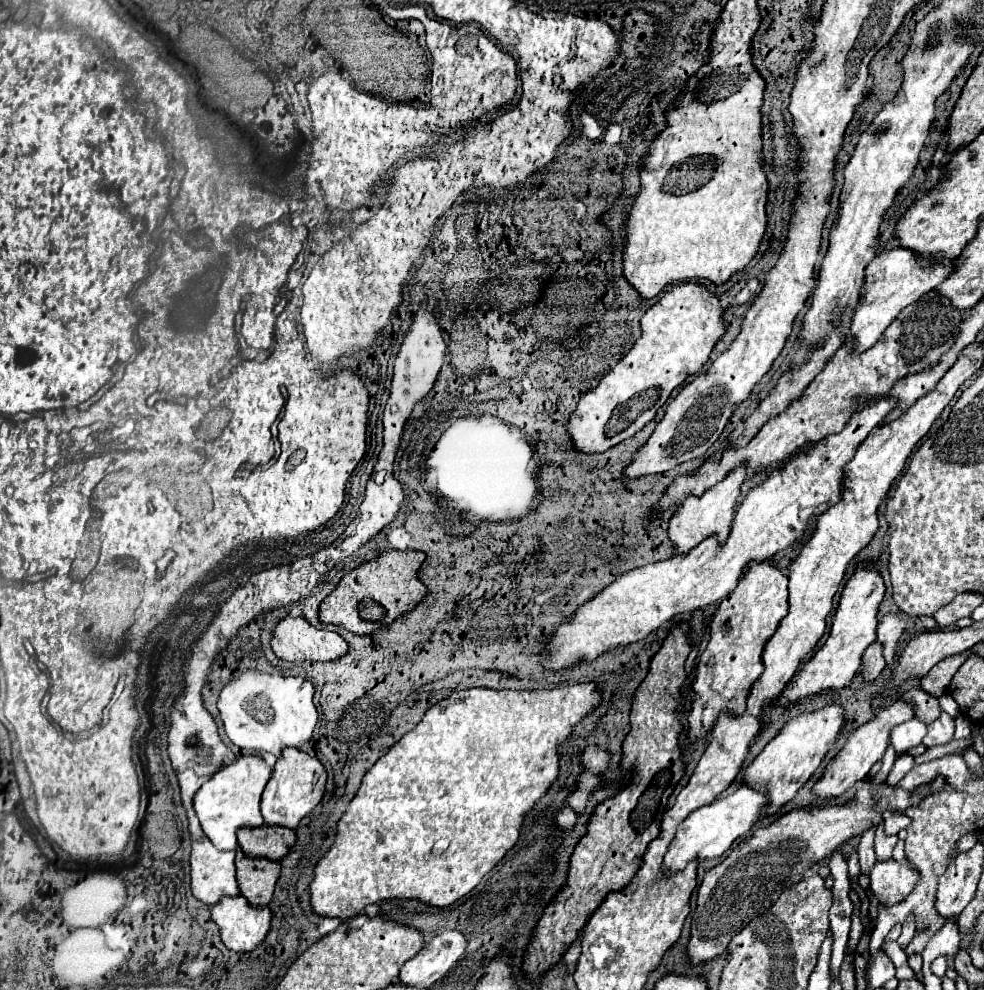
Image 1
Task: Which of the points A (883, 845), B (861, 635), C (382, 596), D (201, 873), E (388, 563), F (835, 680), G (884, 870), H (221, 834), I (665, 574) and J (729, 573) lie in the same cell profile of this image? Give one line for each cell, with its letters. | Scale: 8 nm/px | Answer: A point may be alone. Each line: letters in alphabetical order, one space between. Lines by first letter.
A
B F
C E
D
G
H
I J

